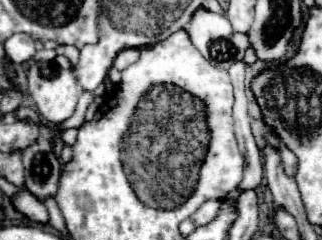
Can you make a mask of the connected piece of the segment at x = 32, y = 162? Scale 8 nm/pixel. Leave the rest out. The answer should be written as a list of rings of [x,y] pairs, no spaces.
[[[41,126],[41,134],[37,142],[23,152],[25,186],[39,200],[55,196],[61,176],[61,164],[53,154],[49,140],[53,140],[51,130]]]

